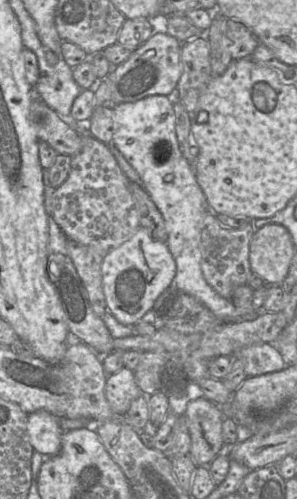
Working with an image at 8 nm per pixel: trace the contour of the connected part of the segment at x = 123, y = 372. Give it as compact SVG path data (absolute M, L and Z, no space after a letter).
M122 368L107 376L105 397L111 409L118 414L126 414L133 400L141 393L133 371Z

